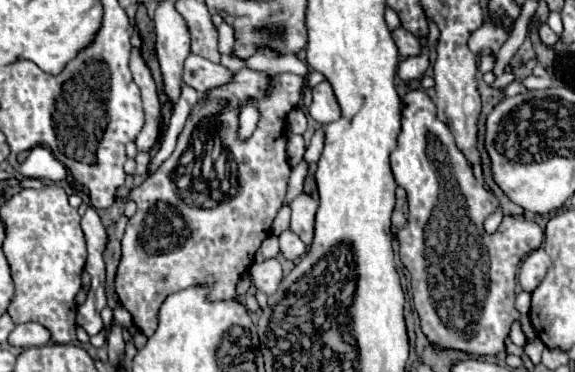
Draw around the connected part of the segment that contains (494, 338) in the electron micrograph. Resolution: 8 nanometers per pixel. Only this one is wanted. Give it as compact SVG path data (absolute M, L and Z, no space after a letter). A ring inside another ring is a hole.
M410 90L406 92L404 96L404 110L402 110L402 132L398 136L398 142L396 142L396 148L392 150L390 154L390 164L392 164L392 172L394 172L394 178L398 182L398 186L402 186L408 194L408 210L410 210L410 216L408 216L408 224L400 230L394 230L394 236L398 236L400 240L400 260L402 264L406 266L406 270L410 272L412 276L412 302L414 302L414 308L420 316L420 326L424 330L424 334L428 336L428 340L436 342L440 348L458 348L458 350L466 350L470 354L476 354L476 356L496 356L498 352L504 350L504 344L506 344L506 338L510 334L510 328L514 322L520 322L522 324L522 330L526 334L528 340L534 340L536 334L534 334L534 328L530 326L530 318L528 314L520 314L516 308L514 308L514 298L516 298L516 292L514 292L514 286L516 286L516 270L518 270L518 264L520 260L538 250L542 240L544 240L544 230L496 230L494 234L486 234L484 232L484 220L496 212L498 208L498 200L486 190L486 188L476 188L476 178L472 174L472 168L468 164L468 160L464 158L464 154L458 150L456 142L454 142L454 136L450 134L448 126L444 122L438 120L436 116L436 108L434 108L434 102L430 100L430 96L422 90Z

